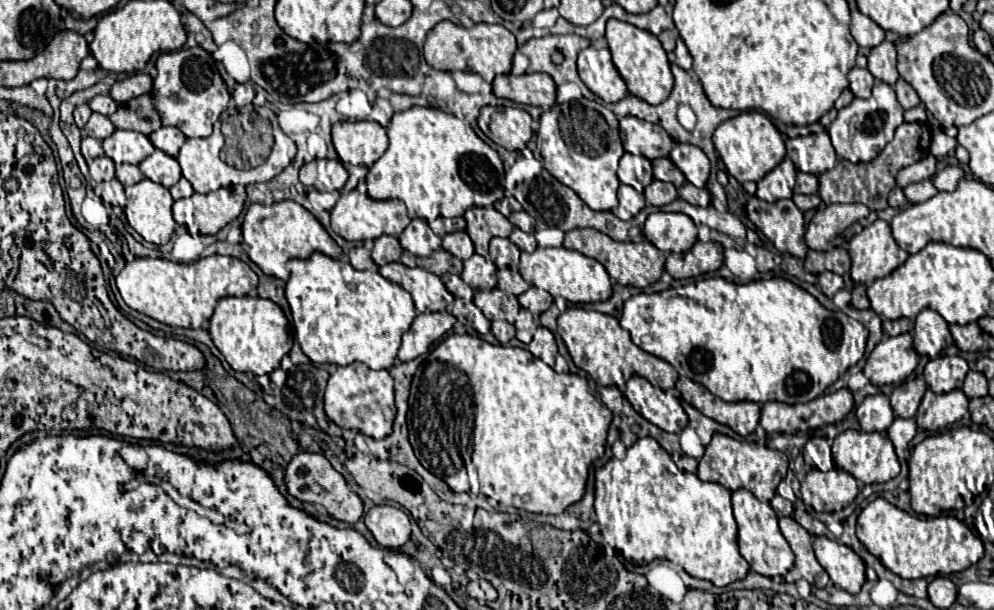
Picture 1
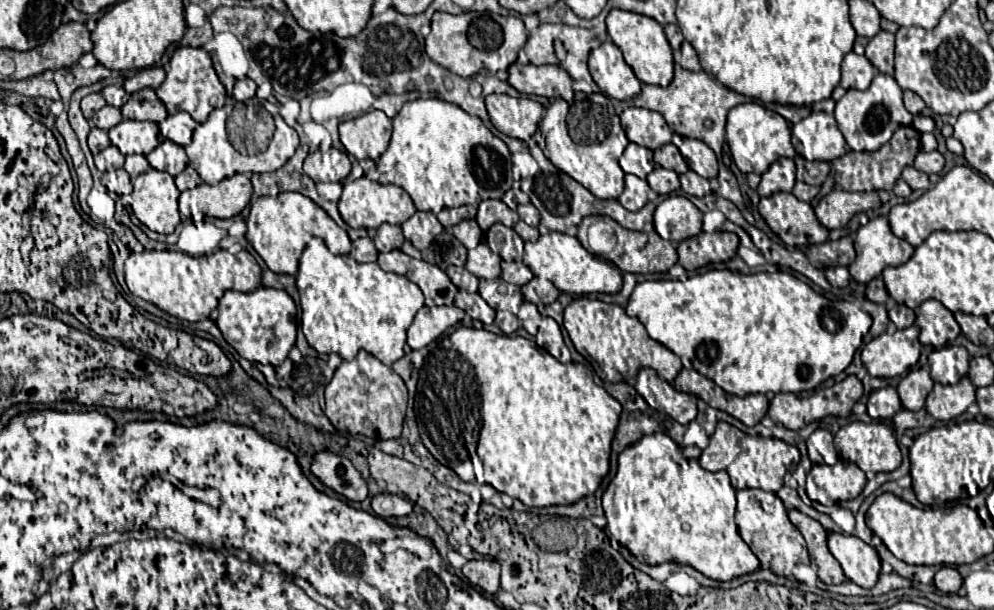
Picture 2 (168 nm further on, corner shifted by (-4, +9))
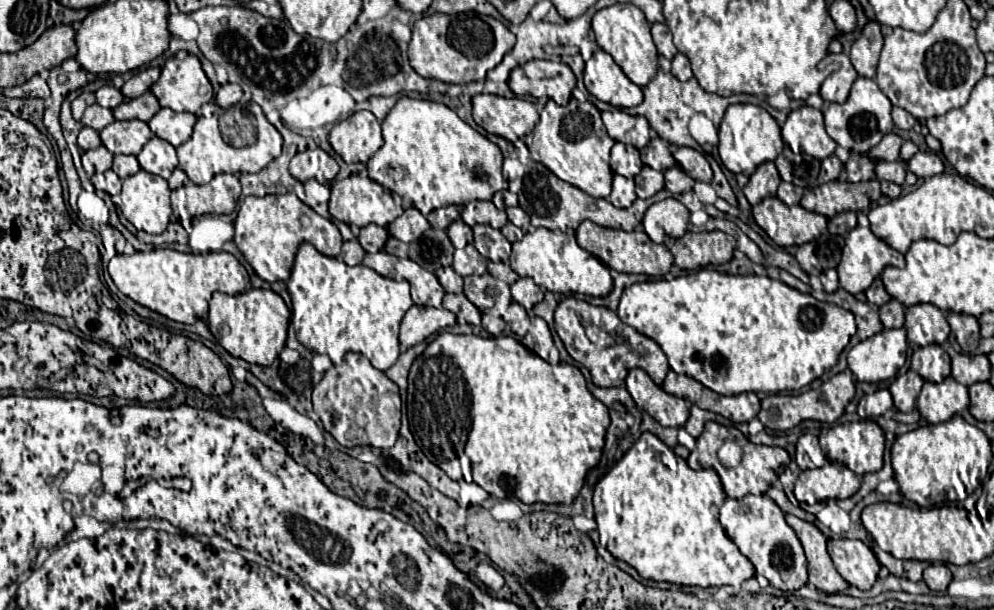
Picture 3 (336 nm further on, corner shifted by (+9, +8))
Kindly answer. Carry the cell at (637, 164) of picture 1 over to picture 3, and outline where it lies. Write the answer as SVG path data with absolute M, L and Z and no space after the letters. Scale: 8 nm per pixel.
M614 143L612 147L612 159L610 159L610 167L614 173L622 175L622 177L636 177L642 169L642 161L640 161L640 153L636 147L630 147L626 143Z

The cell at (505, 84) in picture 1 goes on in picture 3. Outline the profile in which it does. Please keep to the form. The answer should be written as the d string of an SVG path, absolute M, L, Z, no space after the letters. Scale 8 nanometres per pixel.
M540 59L518 65L510 73L508 83L516 95L548 97L558 105L566 105L570 101L572 89L576 87L576 75L566 63Z

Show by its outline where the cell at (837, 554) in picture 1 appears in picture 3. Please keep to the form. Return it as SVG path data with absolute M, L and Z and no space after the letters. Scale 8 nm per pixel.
M830 539L828 553L836 571L854 587L868 591L880 573L880 561L868 545L852 539Z

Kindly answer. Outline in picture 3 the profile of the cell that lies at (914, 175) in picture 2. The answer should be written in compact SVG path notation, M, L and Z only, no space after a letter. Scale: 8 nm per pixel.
M898 161L894 163L878 163L878 167L874 167L874 173L876 173L876 179L884 179L884 181L892 181L892 183L898 183L902 185L904 183L904 177L906 177L906 167Z

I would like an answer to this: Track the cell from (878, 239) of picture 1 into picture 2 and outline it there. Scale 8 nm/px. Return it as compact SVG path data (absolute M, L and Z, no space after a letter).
M877 216L857 230L855 250L857 258L849 266L849 272L861 284L867 284L879 276L887 266L905 264L915 252L907 240L897 238L891 232L885 216Z

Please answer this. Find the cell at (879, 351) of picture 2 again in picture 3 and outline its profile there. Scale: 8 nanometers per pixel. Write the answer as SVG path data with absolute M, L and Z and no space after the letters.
M884 329L850 349L848 367L858 381L886 381L904 365L906 349L908 343L904 329Z

